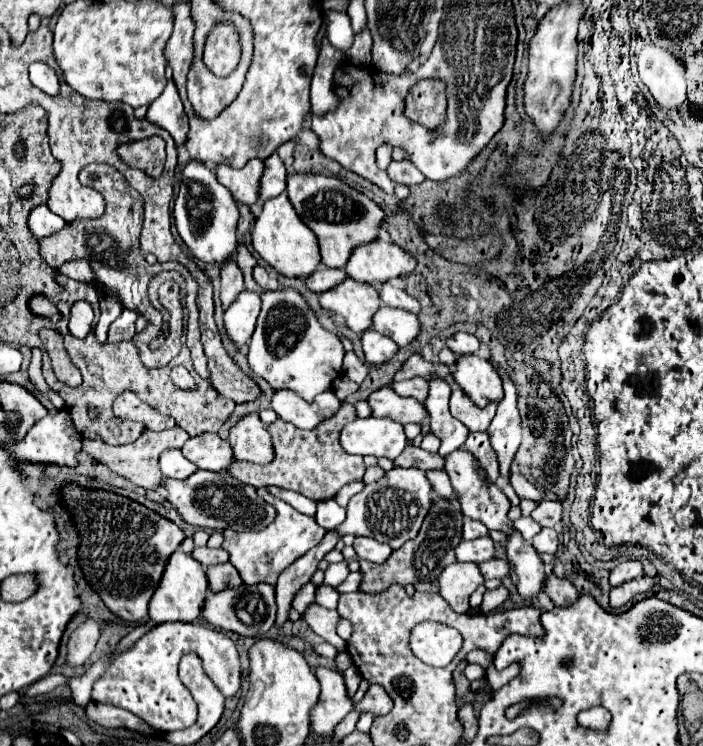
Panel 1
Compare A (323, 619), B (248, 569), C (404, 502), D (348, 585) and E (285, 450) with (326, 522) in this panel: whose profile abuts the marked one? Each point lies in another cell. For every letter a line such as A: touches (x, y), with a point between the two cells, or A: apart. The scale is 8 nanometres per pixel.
A: apart
B: touches (319, 524)
C: touches (344, 519)
D: apart
E: touches (325, 499)

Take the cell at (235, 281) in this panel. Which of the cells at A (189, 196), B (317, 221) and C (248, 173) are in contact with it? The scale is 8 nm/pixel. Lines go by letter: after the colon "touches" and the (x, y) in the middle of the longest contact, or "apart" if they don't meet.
A: touches (227, 260)
B: apart
C: apart

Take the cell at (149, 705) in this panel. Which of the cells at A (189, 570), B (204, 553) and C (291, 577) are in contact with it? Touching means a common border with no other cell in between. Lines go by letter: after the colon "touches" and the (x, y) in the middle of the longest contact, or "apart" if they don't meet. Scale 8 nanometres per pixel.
A: touches (156, 625)
B: apart
C: apart

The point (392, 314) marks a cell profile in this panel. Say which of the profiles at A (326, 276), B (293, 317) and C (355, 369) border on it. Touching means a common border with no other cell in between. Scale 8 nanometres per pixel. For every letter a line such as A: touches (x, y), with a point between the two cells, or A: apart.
A: apart
B: apart
C: apart

